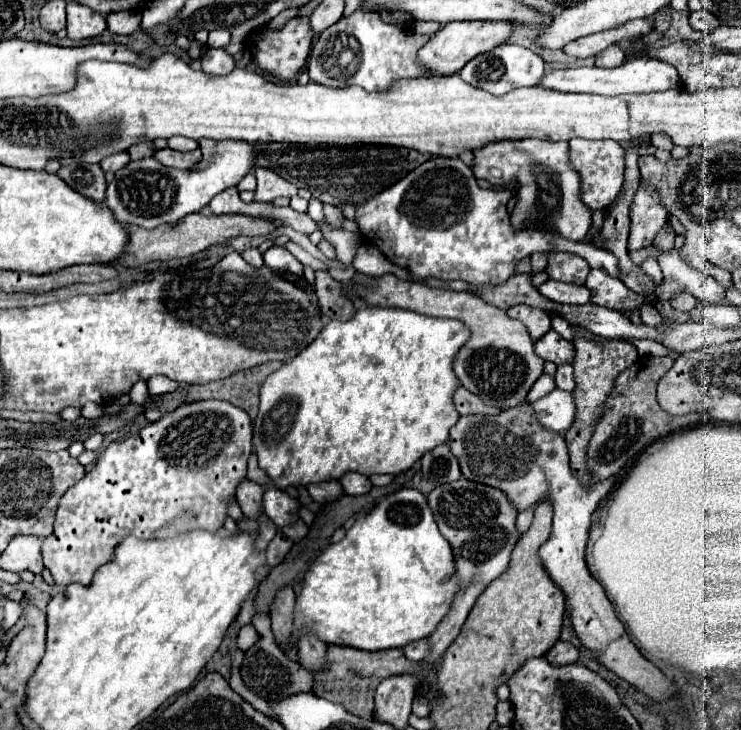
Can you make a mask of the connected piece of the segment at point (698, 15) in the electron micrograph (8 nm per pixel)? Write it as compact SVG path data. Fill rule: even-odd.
M705 9L693 11L693 13L689 15L689 23L691 23L695 29L703 31L703 33L711 33L711 31L719 25L717 17L713 17L713 15L711 15L709 11L705 11Z

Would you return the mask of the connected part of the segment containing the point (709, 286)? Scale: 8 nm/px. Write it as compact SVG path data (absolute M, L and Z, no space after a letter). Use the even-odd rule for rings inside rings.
M677 249L661 255L657 261L663 271L663 285L655 289L659 299L667 301L677 293L691 293L707 305L713 305L725 299L725 289L711 275L701 273L689 267L687 263L683 263Z

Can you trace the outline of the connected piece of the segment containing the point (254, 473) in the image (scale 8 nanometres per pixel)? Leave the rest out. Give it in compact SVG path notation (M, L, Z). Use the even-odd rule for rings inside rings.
M255 453L249 457L249 473L247 473L247 479L249 481L253 481L253 483L259 483L259 485L267 485L267 481L269 481L269 477L265 475L265 471L261 471L259 469L259 465L257 465L257 457L255 457Z

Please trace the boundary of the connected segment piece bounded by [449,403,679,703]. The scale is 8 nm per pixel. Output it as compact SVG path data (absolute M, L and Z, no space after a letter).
M521 403L519 407L505 409L499 415L491 415L491 417L485 417L485 415L461 415L459 421L449 431L449 447L451 447L451 453L457 457L457 461L461 465L461 473L463 473L465 479L479 481L479 483L491 485L495 489L501 489L517 511L537 507L537 503L541 499L551 501L551 505L553 505L553 529L551 529L549 539L539 547L539 559L543 563L543 569L551 577L551 581L565 595L567 613L571 617L575 635L579 637L581 645L591 651L591 657L597 663L607 667L617 677L625 679L629 685L633 685L635 689L645 693L655 703L661 703L661 701L669 699L671 695L675 695L679 689L663 675L663 671L659 671L651 661L647 661L639 653L639 649L629 639L623 623L617 619L617 615L613 611L613 605L609 603L603 587L591 577L591 573L587 571L587 565L585 565L585 547L587 547L587 539L589 539L591 515L593 515L599 499L605 497L609 493L609 489L613 487L615 477L603 481L603 485L593 485L589 489L583 487L583 483L579 479L575 479L575 475L573 475L573 471L569 467L569 451L567 451L563 435L547 431L545 427L541 427L541 423L537 423L537 417L533 415L533 407L529 403Z

